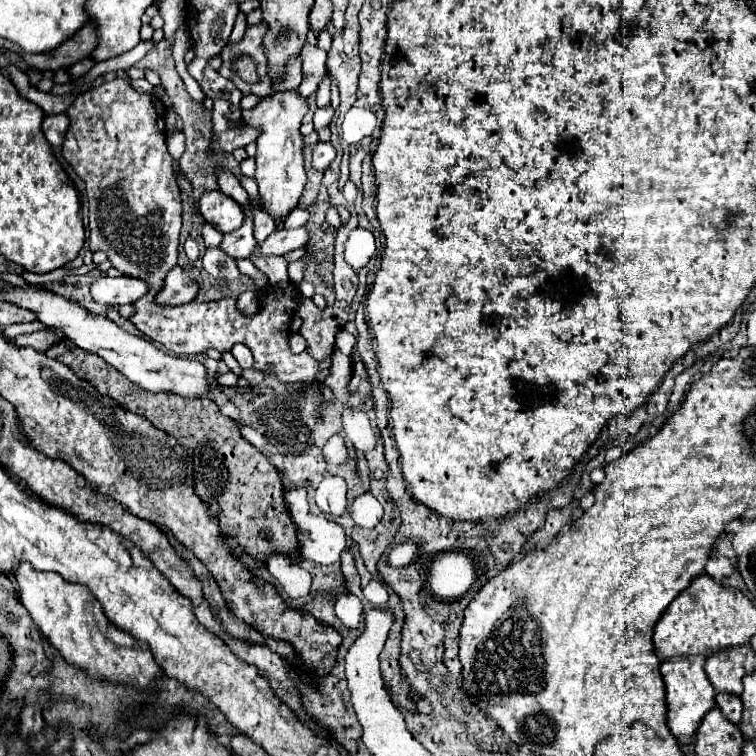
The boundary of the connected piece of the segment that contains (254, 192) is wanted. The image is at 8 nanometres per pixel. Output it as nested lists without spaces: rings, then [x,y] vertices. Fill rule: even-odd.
[[[242,175],[240,177],[240,182],[243,188],[246,190],[246,192],[250,196],[254,197],[258,202],[259,207],[262,208],[262,201],[260,200],[260,197],[258,194],[258,186],[257,186],[257,183],[255,182],[255,179]]]

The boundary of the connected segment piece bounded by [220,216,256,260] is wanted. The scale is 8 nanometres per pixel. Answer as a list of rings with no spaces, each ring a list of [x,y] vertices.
[[[244,216],[244,224],[232,232],[232,234],[226,234],[222,238],[222,244],[220,244],[220,250],[224,254],[228,254],[230,258],[248,258],[252,254],[256,246],[256,240],[254,240],[254,234],[252,234],[252,216]]]

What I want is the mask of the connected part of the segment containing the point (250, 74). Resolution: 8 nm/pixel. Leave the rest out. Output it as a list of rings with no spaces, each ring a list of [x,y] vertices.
[[[246,54],[240,56],[240,58],[234,58],[232,70],[234,70],[244,82],[248,82],[248,84],[260,82],[260,78],[258,78],[258,74],[256,74],[256,62],[254,62],[254,58],[250,58],[250,56],[246,56]]]

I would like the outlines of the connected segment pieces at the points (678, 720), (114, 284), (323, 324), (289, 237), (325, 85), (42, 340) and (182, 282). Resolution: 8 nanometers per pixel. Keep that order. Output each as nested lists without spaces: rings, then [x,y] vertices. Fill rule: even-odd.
[[[676,658],[676,662],[662,662],[660,674],[666,686],[666,722],[670,732],[680,740],[680,744],[690,744],[694,734],[706,716],[708,710],[714,708],[714,688],[704,672],[706,658]]]
[[[102,276],[90,284],[90,296],[98,304],[118,306],[118,304],[136,302],[136,298],[142,298],[146,294],[146,288],[148,288],[146,282],[140,282],[138,278]]]
[[[300,298],[296,314],[302,318],[300,334],[308,340],[306,352],[316,360],[326,360],[326,356],[334,350],[334,338],[338,332],[336,318],[316,308],[310,298]]]
[[[300,226],[296,230],[276,230],[270,234],[270,238],[260,246],[264,256],[284,256],[296,248],[304,248],[310,240],[310,232],[306,226]]]
[[[328,72],[324,74],[322,82],[318,84],[318,90],[316,90],[316,104],[318,104],[320,108],[324,108],[324,106],[330,104],[330,74],[328,74]]]
[[[41,330],[24,334],[24,336],[16,336],[16,338],[14,338],[14,344],[18,344],[18,346],[30,346],[30,348],[44,353],[50,345],[52,345],[52,341],[49,339],[47,331]]]
[[[180,266],[172,268],[164,290],[156,296],[156,302],[160,304],[186,304],[192,302],[200,292],[200,286],[196,280],[190,278],[188,272],[184,272]]]

